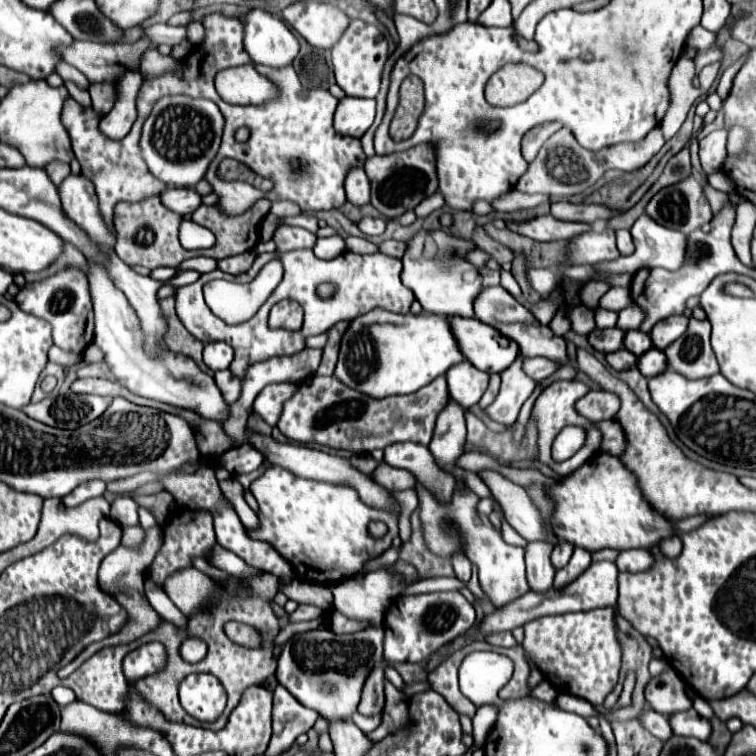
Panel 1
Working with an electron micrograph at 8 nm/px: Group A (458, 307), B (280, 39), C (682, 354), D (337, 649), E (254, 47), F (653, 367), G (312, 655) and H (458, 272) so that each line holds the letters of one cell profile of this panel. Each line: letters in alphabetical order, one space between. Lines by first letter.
A H
B E
C
D G
F

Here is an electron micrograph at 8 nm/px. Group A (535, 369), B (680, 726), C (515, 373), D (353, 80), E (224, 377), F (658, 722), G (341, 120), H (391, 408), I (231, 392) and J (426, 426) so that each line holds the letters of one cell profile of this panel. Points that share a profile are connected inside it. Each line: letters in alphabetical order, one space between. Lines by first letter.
A
B
C
D
E I
F
G
H J

